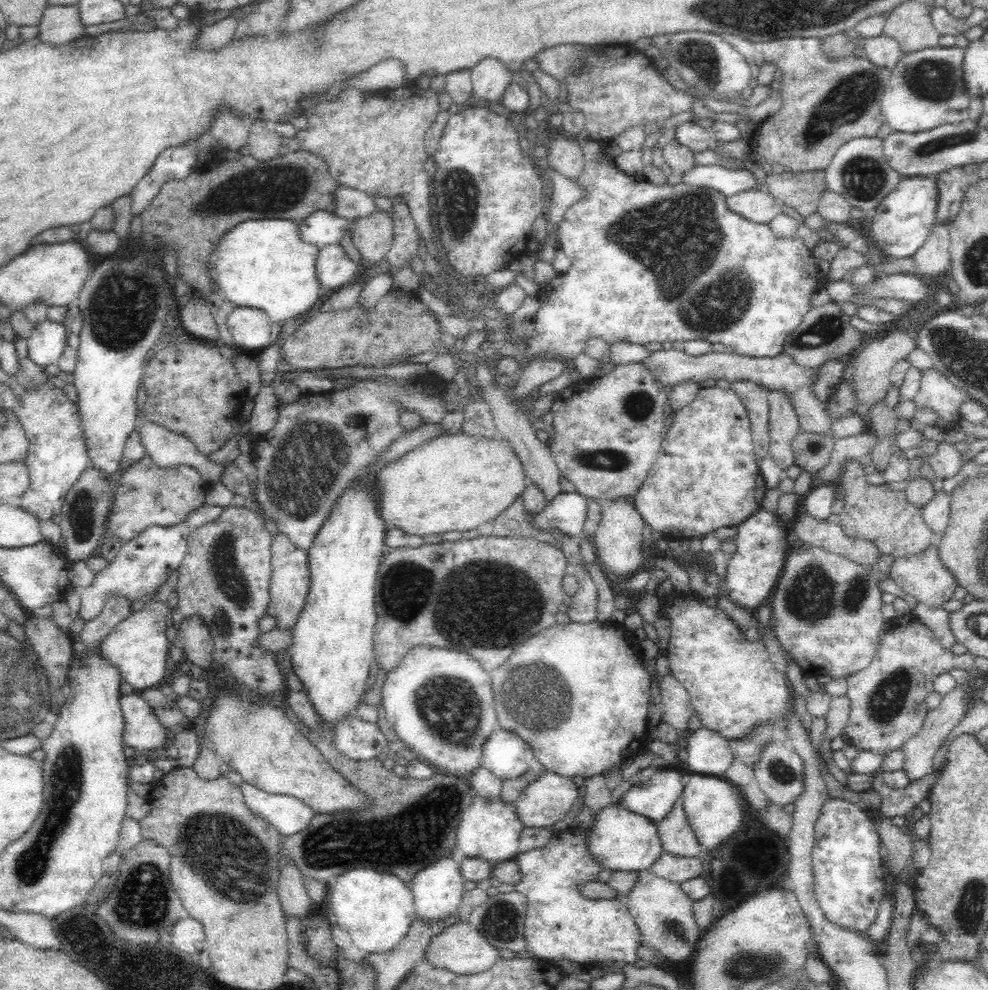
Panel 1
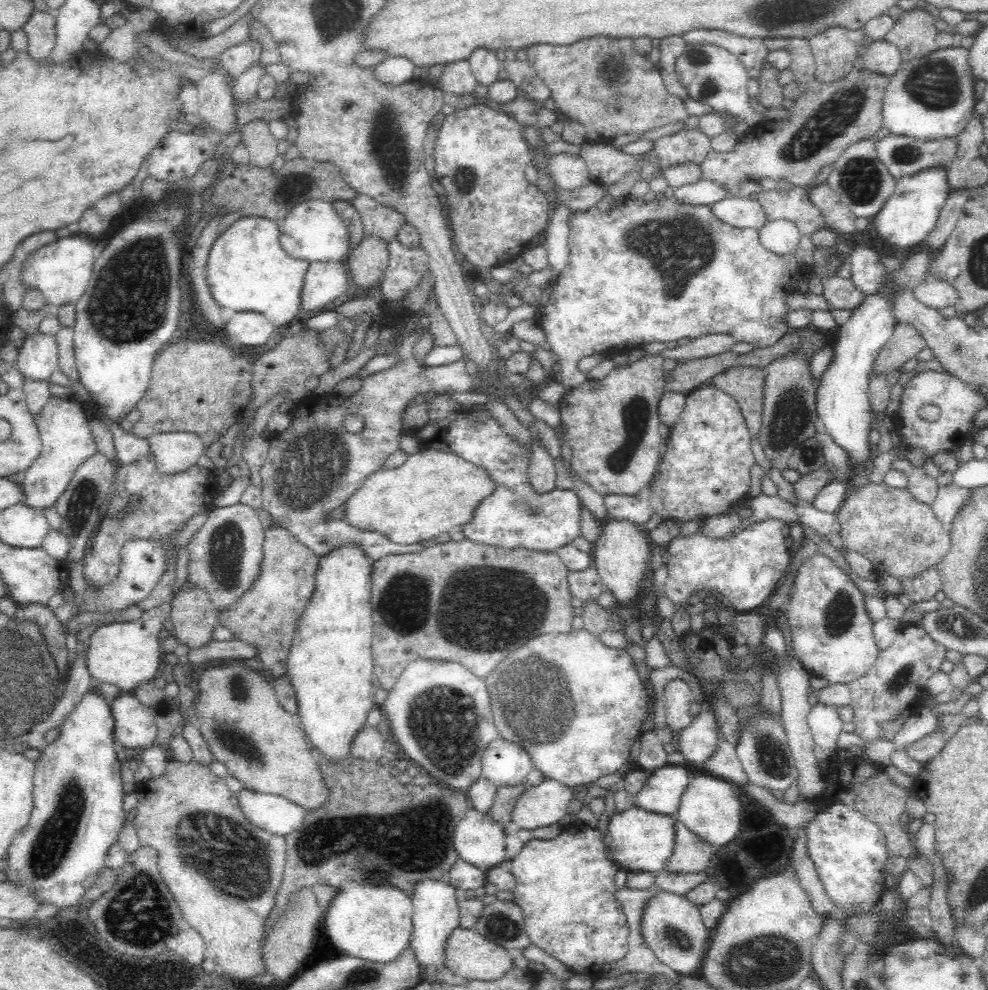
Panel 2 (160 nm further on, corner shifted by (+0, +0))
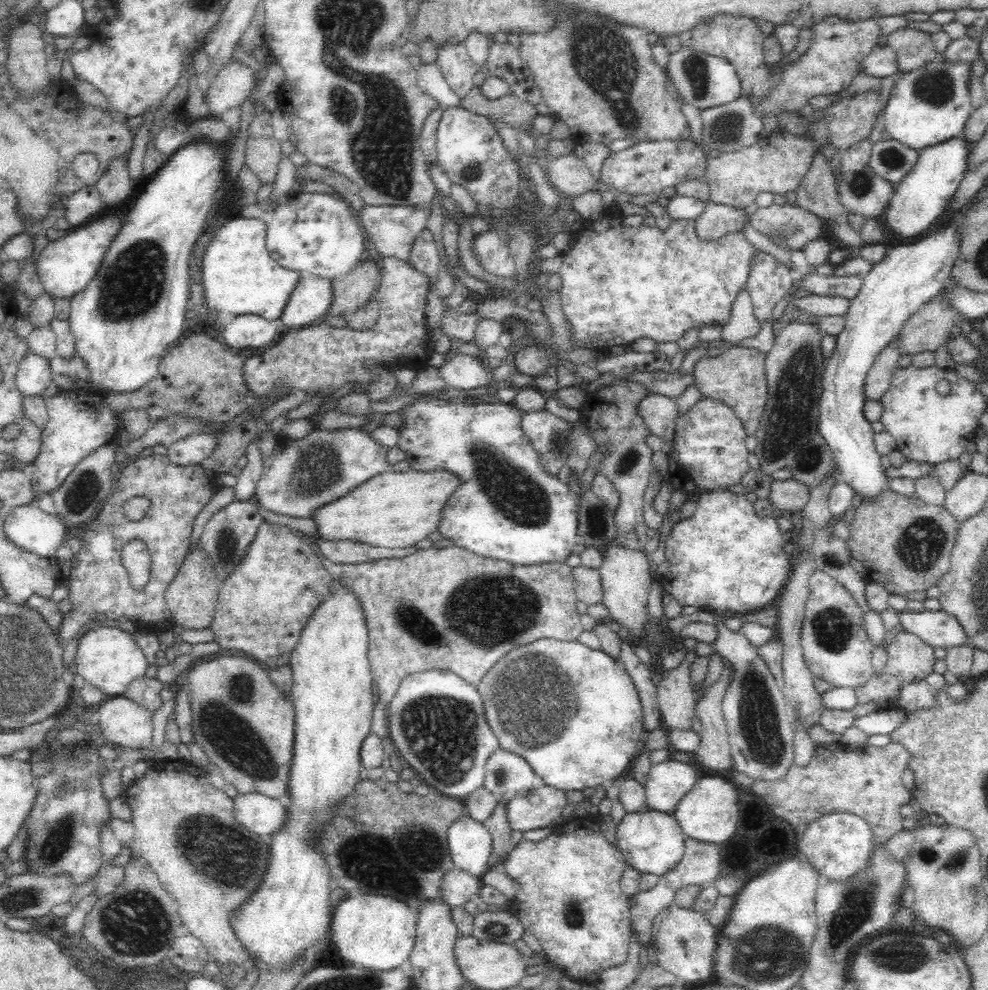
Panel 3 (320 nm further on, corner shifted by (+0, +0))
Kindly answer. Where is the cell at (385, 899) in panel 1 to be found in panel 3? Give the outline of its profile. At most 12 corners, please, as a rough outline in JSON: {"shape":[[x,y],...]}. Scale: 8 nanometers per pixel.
{"shape":[[388,896],[333,910],[333,949],[354,966],[404,968],[418,914]]}

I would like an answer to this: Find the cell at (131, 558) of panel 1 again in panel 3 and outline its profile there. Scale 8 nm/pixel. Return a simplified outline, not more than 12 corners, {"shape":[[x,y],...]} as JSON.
{"shape":[[126,542],[121,559],[131,585],[148,582],[152,562],[145,542]]}

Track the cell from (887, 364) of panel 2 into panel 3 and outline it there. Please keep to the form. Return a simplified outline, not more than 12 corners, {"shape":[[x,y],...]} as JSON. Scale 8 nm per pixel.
{"shape":[[950,277],[940,293],[910,316],[899,352],[915,355],[945,346],[963,317],[949,302],[959,286]]}

